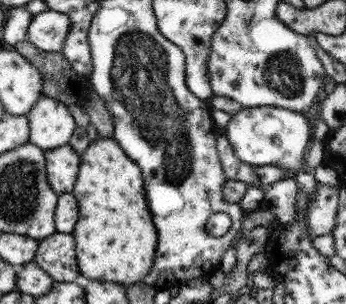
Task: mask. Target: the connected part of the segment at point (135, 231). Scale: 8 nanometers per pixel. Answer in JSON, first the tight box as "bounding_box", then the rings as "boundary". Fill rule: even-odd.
{"bounding_box":[72,136,159,287],"boundary":[[[99,136],[88,145],[81,156],[78,180],[72,189],[79,203],[79,221],[75,226],[74,238],[81,281],[116,282],[127,287],[142,282],[147,277],[158,249],[159,233],[151,218],[145,192],[140,165],[126,153],[116,139]]]}

